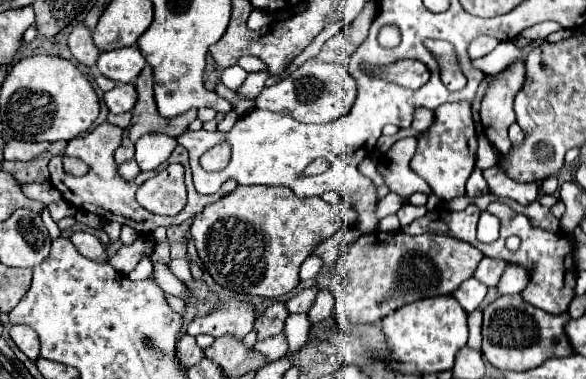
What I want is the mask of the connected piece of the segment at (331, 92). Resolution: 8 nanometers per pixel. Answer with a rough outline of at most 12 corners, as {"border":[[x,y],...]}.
{"border":[[309,59],[265,87],[257,109],[301,123],[345,115],[357,83],[339,63]]}

